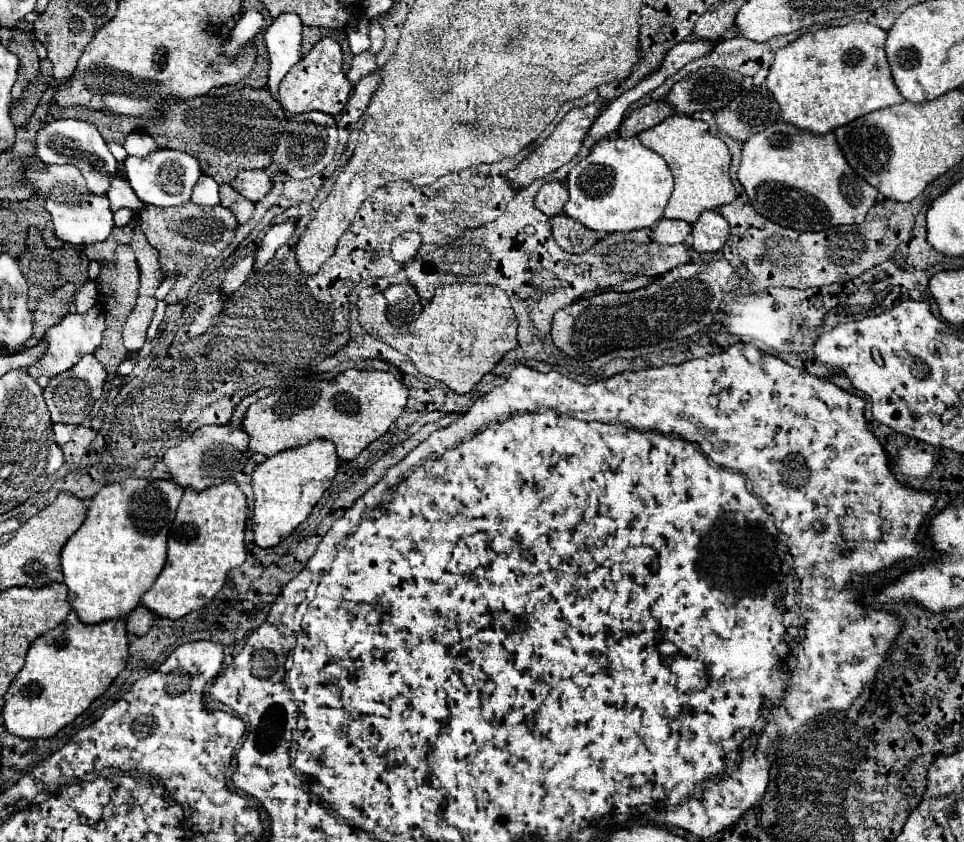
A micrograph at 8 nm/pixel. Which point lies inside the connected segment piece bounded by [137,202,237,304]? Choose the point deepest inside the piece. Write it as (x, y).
(189, 237)

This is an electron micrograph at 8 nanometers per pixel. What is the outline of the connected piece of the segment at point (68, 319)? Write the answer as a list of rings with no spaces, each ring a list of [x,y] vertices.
[[[99,306],[91,308],[87,314],[67,314],[59,324],[45,330],[41,340],[47,342],[47,350],[41,356],[41,360],[37,360],[37,364],[31,364],[27,368],[29,376],[33,376],[33,380],[39,380],[41,376],[53,378],[53,376],[73,368],[81,360],[81,356],[93,354],[99,348],[101,338],[103,338],[103,330],[105,330],[105,316]]]

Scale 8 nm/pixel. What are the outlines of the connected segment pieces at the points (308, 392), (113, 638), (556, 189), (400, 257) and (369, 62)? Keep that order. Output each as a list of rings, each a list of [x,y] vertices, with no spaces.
[[[345,370],[335,380],[315,382],[297,392],[275,392],[257,400],[243,418],[243,430],[251,438],[249,448],[263,456],[275,456],[293,446],[305,446],[321,438],[335,444],[339,458],[353,460],[389,430],[403,412],[407,398],[407,386],[391,372]]]
[[[71,612],[65,622],[47,630],[31,644],[23,670],[5,694],[1,716],[7,730],[21,738],[55,736],[111,686],[117,674],[125,668],[127,644],[129,640],[123,618],[83,624],[75,612]]]
[[[547,182],[539,190],[539,194],[535,198],[535,206],[551,218],[551,216],[557,216],[563,212],[567,198],[569,198],[569,192],[561,182]]]
[[[405,232],[391,244],[391,256],[395,262],[409,262],[421,248],[421,236],[417,232]]]
[[[365,50],[361,54],[357,54],[353,60],[351,60],[351,66],[349,66],[349,72],[347,72],[347,78],[351,84],[357,84],[363,76],[367,76],[369,72],[375,70],[375,56]]]

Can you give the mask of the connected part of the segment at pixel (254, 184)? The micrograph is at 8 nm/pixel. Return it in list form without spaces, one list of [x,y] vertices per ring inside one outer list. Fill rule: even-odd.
[[[245,170],[239,172],[239,176],[231,182],[231,188],[251,202],[259,202],[261,198],[265,198],[271,186],[273,182],[267,170]]]

